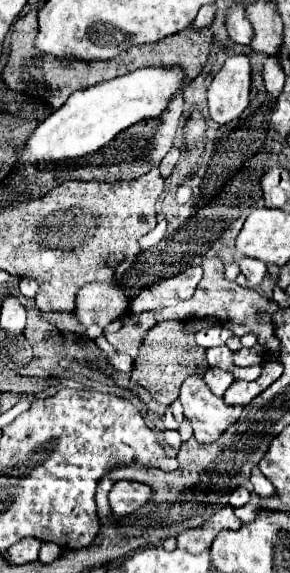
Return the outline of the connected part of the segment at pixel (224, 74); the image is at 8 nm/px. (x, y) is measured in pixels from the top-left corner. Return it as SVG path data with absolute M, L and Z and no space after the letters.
M230 56L208 88L208 110L216 124L238 118L250 102L250 62L246 56Z

